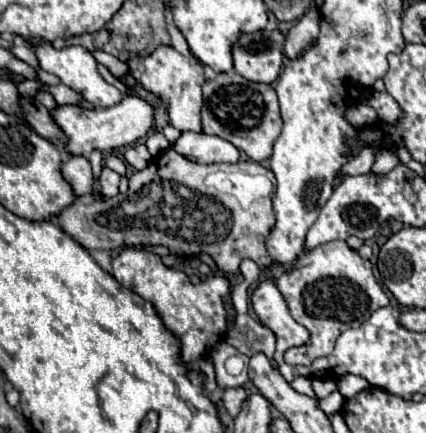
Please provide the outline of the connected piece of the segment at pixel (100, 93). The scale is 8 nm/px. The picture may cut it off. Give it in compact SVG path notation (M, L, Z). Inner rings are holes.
M38 43L38 45L34 47L34 53L36 53L36 57L38 57L40 69L44 69L44 71L56 75L56 77L60 77L60 81L62 81L64 85L68 85L68 87L72 87L74 91L82 93L84 99L86 99L88 103L92 103L94 107L106 109L106 107L110 107L110 105L116 105L118 101L122 101L122 93L120 93L114 85L106 83L106 81L100 77L98 69L96 69L96 59L92 57L92 53L90 53L88 49L84 49L84 47L80 47L80 45L70 45L70 47L64 47L64 49L54 49L50 43Z

